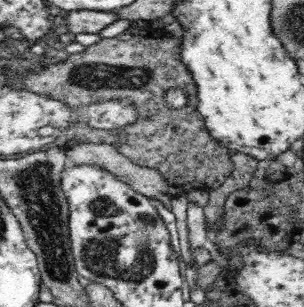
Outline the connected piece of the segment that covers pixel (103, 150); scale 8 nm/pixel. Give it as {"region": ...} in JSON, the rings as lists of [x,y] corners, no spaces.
{"region":[[[74,142],[67,146],[67,162],[70,166],[82,166],[82,164],[90,164],[91,166],[98,166],[111,174],[114,174],[119,180],[128,184],[136,193],[140,193],[148,198],[158,199],[166,205],[169,209],[171,190],[168,187],[168,180],[164,179],[162,173],[158,173],[156,169],[149,167],[140,167],[131,161],[126,155],[122,155],[117,144],[91,144]]]}

